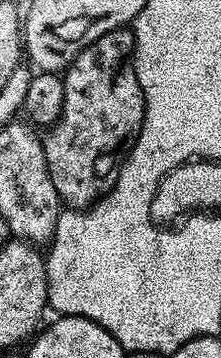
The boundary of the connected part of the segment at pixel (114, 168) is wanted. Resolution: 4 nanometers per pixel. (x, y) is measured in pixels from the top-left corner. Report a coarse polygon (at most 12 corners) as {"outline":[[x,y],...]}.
{"outline":[[135,31],[93,40],[62,75],[42,139],[60,203],[110,192],[141,132]]}

